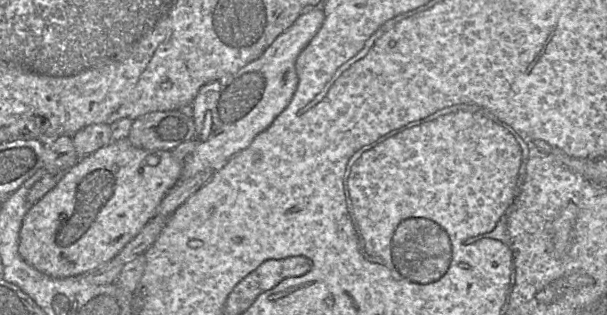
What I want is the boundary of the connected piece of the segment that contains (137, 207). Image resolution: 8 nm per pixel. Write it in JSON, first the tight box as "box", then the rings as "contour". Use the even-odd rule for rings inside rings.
{"box":[18,138,183,278],"contour":[[[122,138],[111,142],[109,145],[97,150],[93,154],[77,161],[68,169],[57,185],[44,195],[36,204],[31,206],[25,214],[20,234],[18,252],[21,258],[36,270],[55,278],[66,278],[70,276],[85,274],[102,264],[113,259],[126,244],[136,237],[143,227],[156,215],[157,208],[168,191],[180,180],[183,162],[173,157],[172,151],[149,151],[135,147],[129,138]]]}

